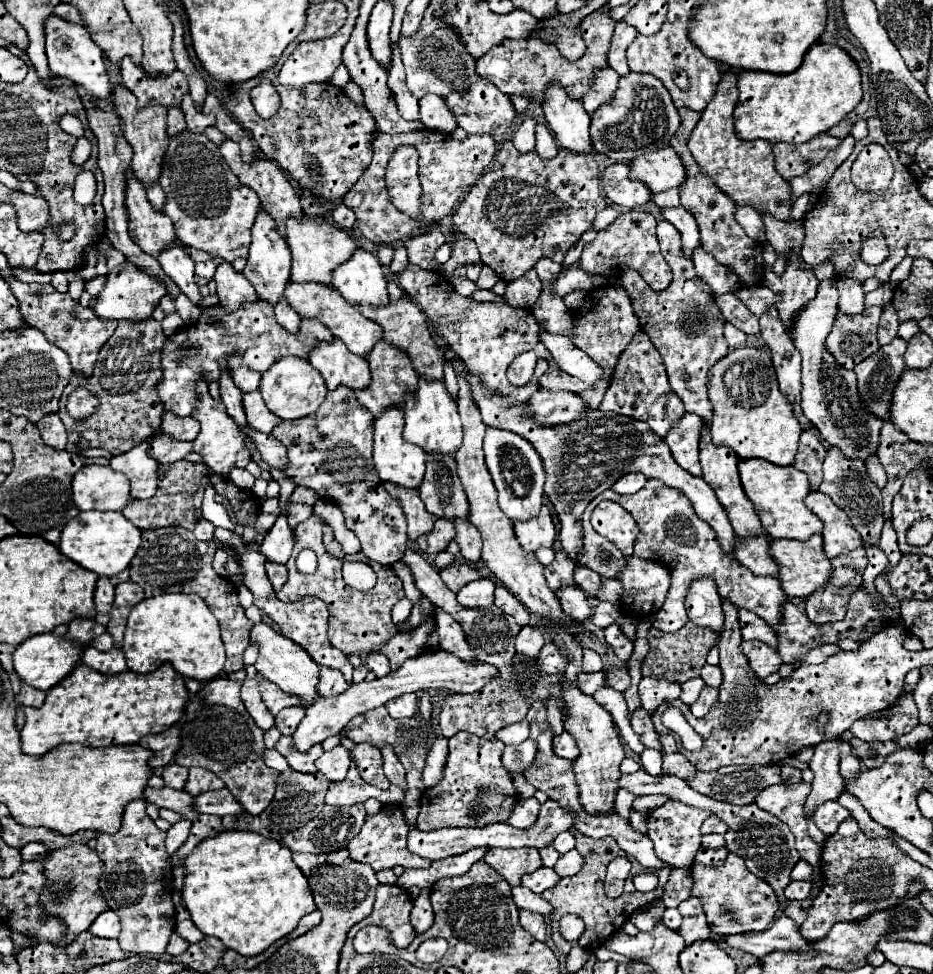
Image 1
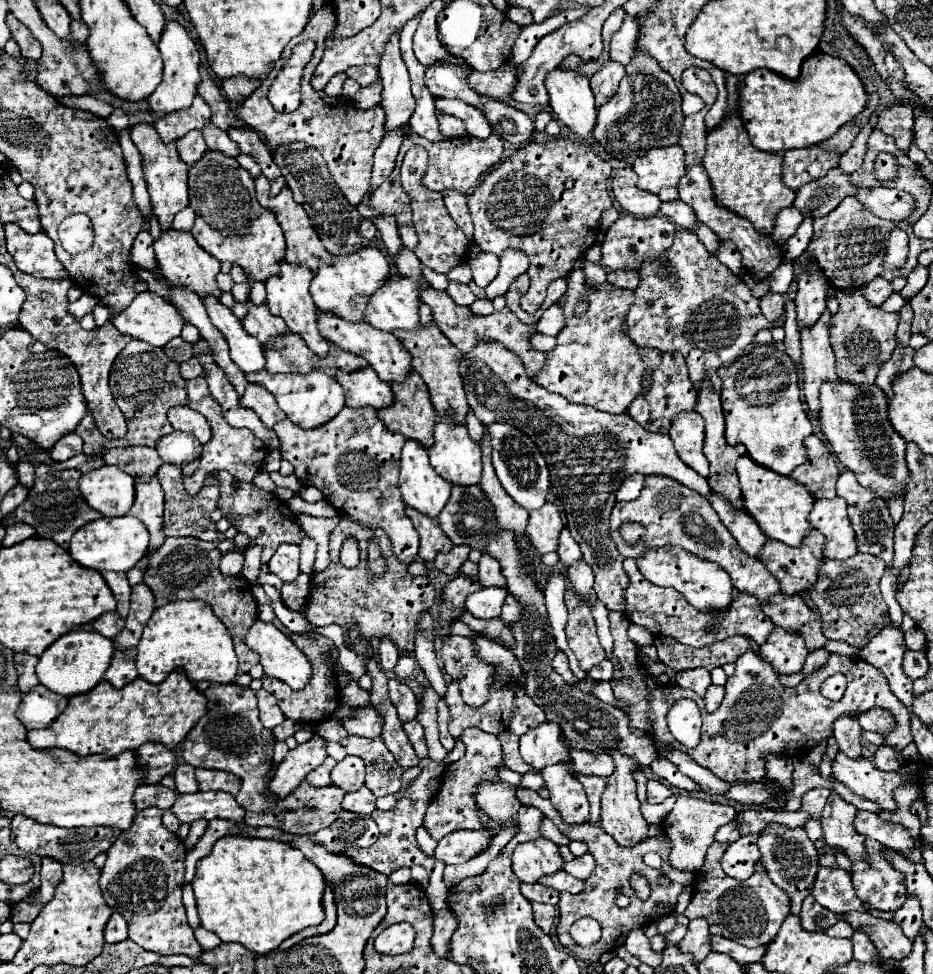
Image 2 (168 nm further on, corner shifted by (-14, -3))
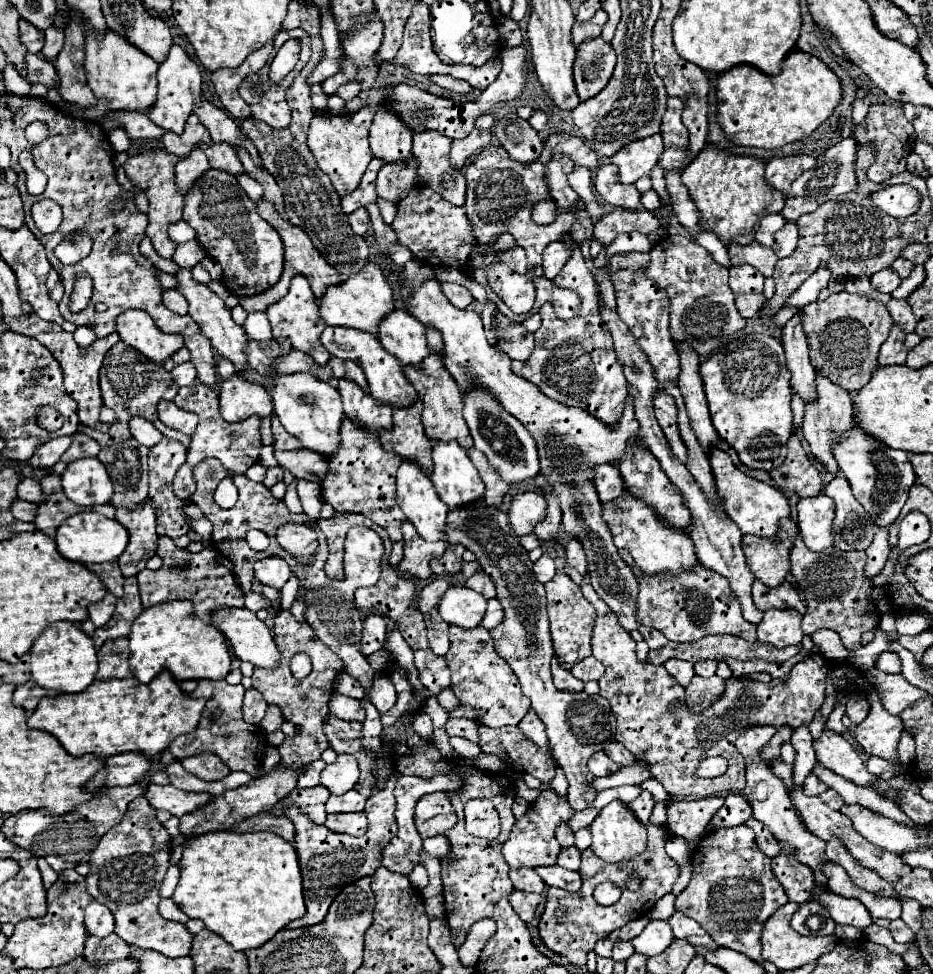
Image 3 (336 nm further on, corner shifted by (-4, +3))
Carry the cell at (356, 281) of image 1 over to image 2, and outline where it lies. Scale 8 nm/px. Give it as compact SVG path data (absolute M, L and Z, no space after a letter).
M389 279L383 287L369 299L367 323L375 329L393 333L395 329L419 329L419 305L421 289L431 287L427 279L419 283L413 279Z

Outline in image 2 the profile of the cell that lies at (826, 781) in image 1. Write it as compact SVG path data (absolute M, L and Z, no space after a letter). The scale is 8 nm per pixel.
M827 799L827 805L821 815L821 827L823 827L823 839L827 845L831 845L837 851L843 851L851 861L855 859L867 859L865 849L865 837L859 835L853 827L857 809L849 803L843 803L843 799Z

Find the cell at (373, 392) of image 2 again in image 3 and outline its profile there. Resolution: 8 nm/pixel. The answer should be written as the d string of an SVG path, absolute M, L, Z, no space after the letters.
M349 379L339 381L339 393L343 399L345 415L355 419L357 425L363 425L373 433L377 433L383 427L391 429L393 419L391 419L391 407L387 403L381 405L381 401L373 399L355 381Z

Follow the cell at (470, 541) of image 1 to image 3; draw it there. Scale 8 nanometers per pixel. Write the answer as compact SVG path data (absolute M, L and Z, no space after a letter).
M477 571L473 577L469 577L469 579L465 581L465 585L467 585L469 589L479 591L479 593L481 593L481 595L485 595L487 599L495 597L495 585L493 585L491 577L489 577L489 575L485 575L483 571L481 571L481 573Z

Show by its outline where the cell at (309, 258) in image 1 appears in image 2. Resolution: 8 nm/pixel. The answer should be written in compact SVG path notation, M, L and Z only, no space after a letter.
M363 247L353 255L335 257L335 265L323 265L313 281L311 295L319 311L329 311L331 315L341 315L341 319L349 319L351 323L365 321L367 299L389 279L389 261L387 257L373 247Z

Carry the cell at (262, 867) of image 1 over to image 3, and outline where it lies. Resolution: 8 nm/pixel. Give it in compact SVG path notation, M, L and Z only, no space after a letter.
M213 831L199 835L197 839L185 845L179 867L181 867L181 879L173 893L173 901L181 905L183 913L187 913L191 919L201 919L209 931L219 933L237 951L261 947L289 921L301 919L307 911L303 899L299 855L293 843L287 843L275 833L263 831L263 833L239 835L229 831Z

